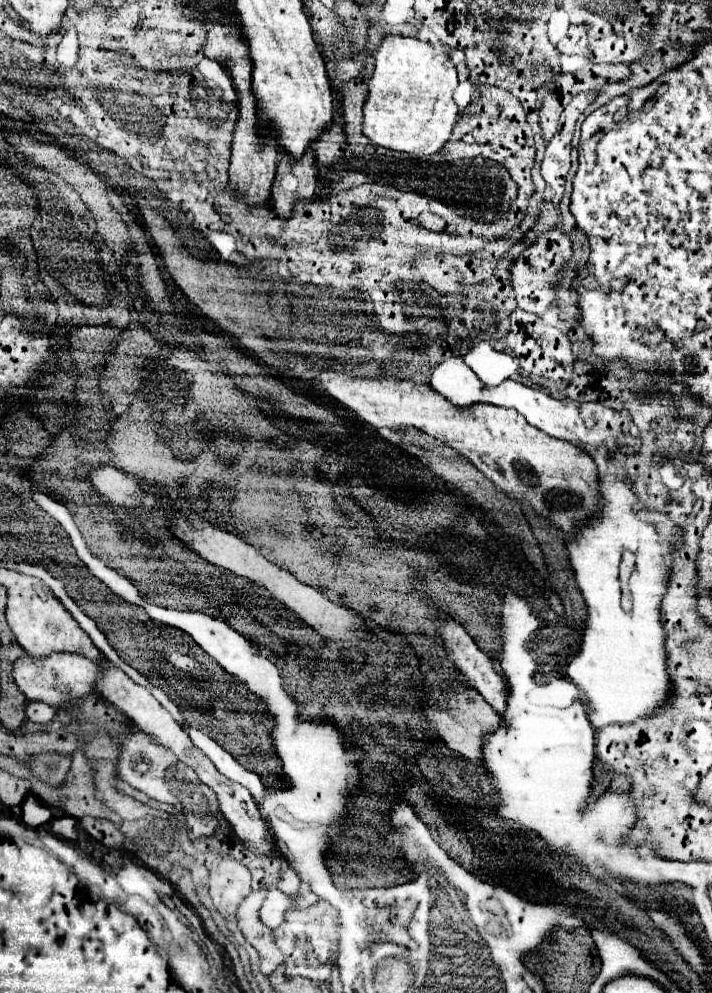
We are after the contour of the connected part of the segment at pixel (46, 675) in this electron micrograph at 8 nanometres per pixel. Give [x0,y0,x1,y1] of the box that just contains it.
[14,653,98,707]

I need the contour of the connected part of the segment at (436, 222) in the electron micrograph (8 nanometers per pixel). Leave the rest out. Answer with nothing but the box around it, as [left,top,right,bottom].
[418,213,446,231]

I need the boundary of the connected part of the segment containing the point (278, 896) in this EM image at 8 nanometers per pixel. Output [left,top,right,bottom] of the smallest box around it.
[260,889,298,929]

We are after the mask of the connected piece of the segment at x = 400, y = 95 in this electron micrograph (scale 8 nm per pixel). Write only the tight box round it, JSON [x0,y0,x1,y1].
[362,35,458,157]

